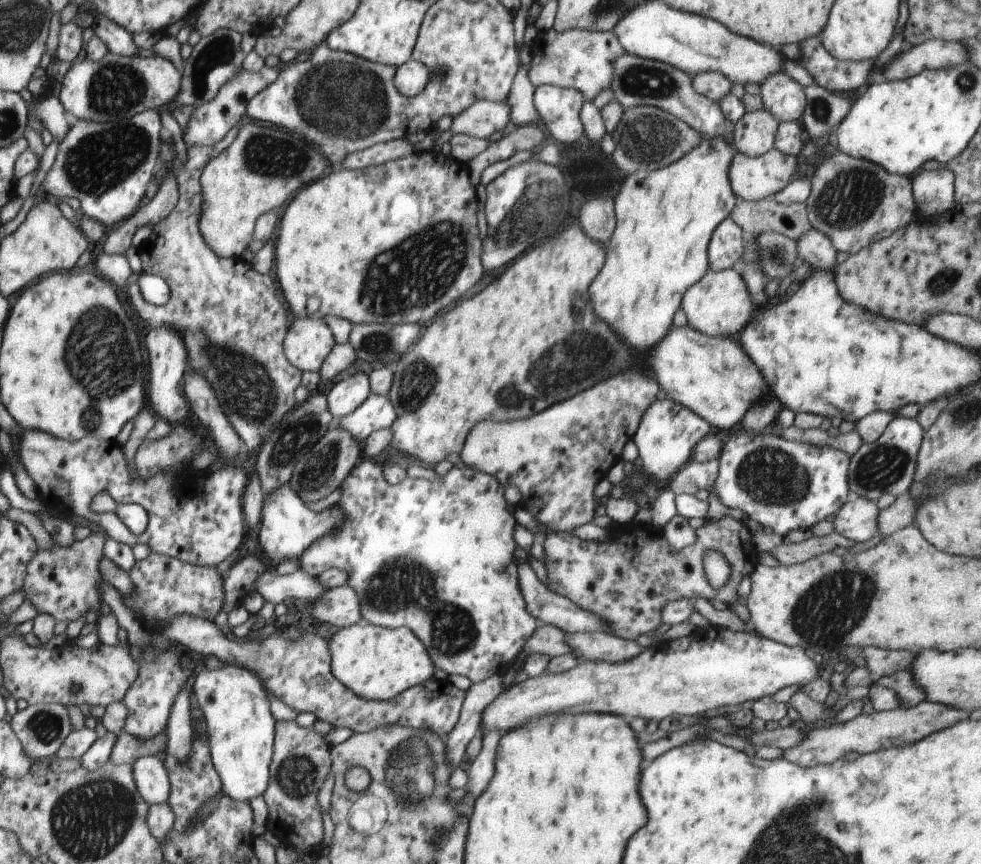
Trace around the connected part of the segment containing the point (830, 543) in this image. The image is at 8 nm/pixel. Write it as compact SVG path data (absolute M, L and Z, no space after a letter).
M832 531L825 537L812 535L808 540L801 543L785 545L782 543L773 551L773 556L778 559L782 565L791 565L806 562L811 558L820 556L820 554L833 551L836 546L844 546L847 549L854 546L855 542Z

